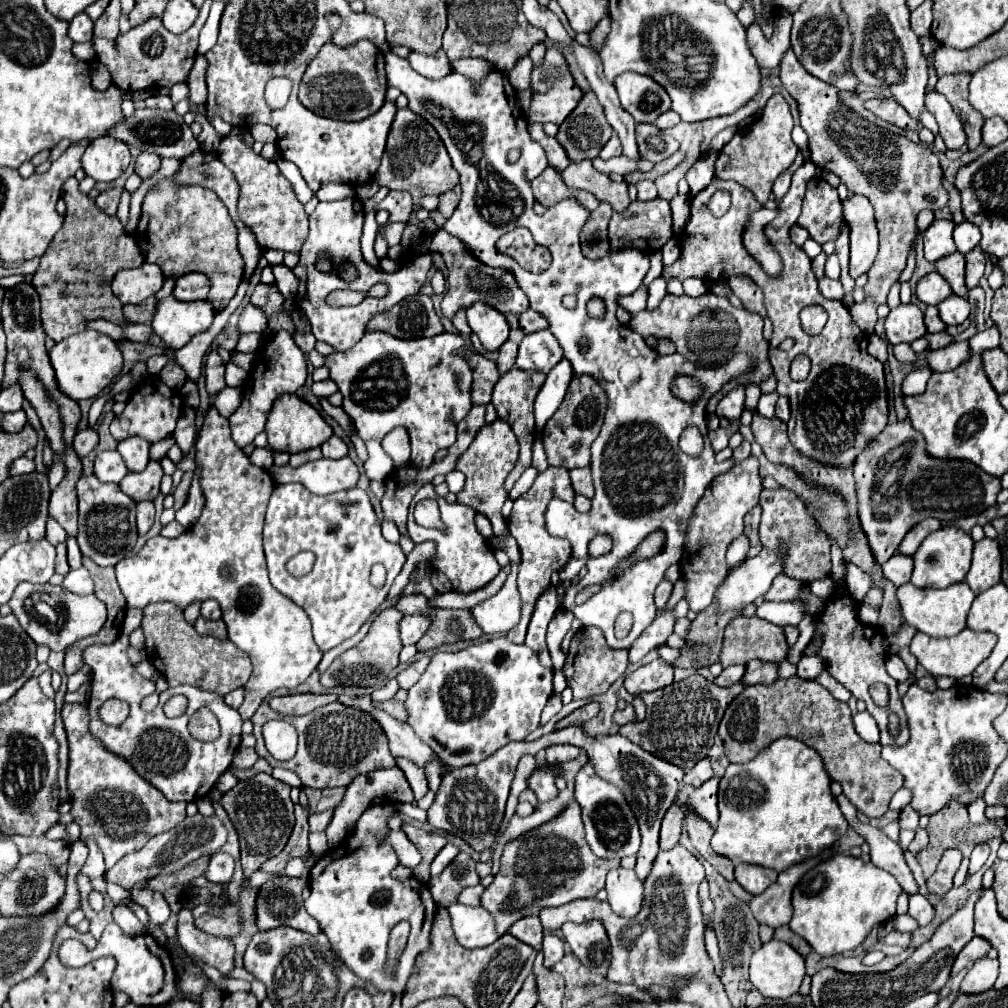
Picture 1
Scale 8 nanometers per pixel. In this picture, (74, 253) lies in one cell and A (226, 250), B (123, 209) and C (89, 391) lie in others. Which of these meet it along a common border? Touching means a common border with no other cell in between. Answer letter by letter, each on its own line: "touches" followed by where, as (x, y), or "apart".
A: touches (139, 248)
B: touches (123, 226)
C: touches (70, 335)

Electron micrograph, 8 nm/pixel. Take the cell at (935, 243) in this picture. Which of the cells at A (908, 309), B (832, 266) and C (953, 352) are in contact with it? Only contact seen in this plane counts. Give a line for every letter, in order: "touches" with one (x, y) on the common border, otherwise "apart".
A: apart
B: apart
C: apart

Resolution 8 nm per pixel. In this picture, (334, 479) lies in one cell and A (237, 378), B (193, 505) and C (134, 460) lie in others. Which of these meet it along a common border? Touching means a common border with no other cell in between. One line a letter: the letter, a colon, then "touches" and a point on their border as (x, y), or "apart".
A: apart
B: apart
C: apart

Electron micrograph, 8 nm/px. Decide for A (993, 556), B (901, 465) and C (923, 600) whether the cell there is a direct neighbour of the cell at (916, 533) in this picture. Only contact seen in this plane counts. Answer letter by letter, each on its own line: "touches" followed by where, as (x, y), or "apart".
A: apart
B: touches (915, 525)
C: apart

